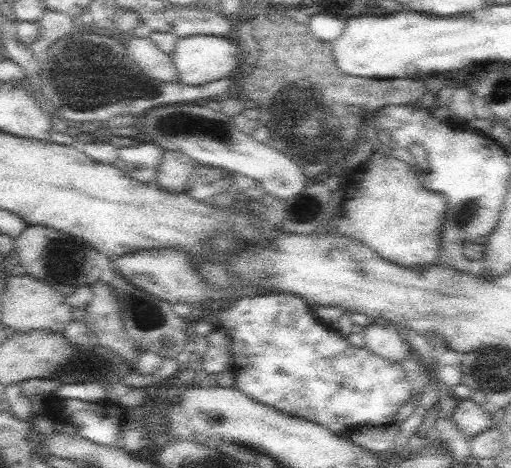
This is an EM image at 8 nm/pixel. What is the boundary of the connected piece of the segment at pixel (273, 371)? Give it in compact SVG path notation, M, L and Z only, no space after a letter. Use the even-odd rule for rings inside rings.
M241 293L237 297L237 301L233 307L220 310L218 313L218 323L215 326L220 326L230 333L230 342L232 343L233 354L233 374L236 380L235 386L239 391L245 395L252 397L259 403L264 403L269 407L274 407L282 411L289 417L298 417L299 419L306 419L313 423L323 425L337 434L352 434L357 427L364 425L390 425L395 423L396 415L406 401L409 401L414 394L412 390L412 383L407 379L404 367L400 363L391 363L388 359L375 355L368 347L358 348L352 345L347 337L341 336L338 330L333 331L333 328L322 324L316 316L316 313L310 305L304 300L291 293L283 294L265 294L258 295L256 293Z

